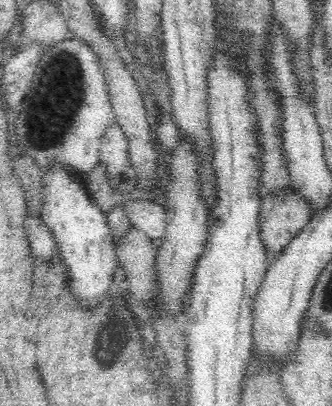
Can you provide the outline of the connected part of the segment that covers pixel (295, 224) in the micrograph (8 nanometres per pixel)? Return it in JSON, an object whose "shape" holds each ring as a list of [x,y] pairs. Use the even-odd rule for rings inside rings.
{"shape":[[[289,187],[284,196],[262,199],[257,221],[265,252],[273,261],[309,223],[310,212],[297,190]]]}

